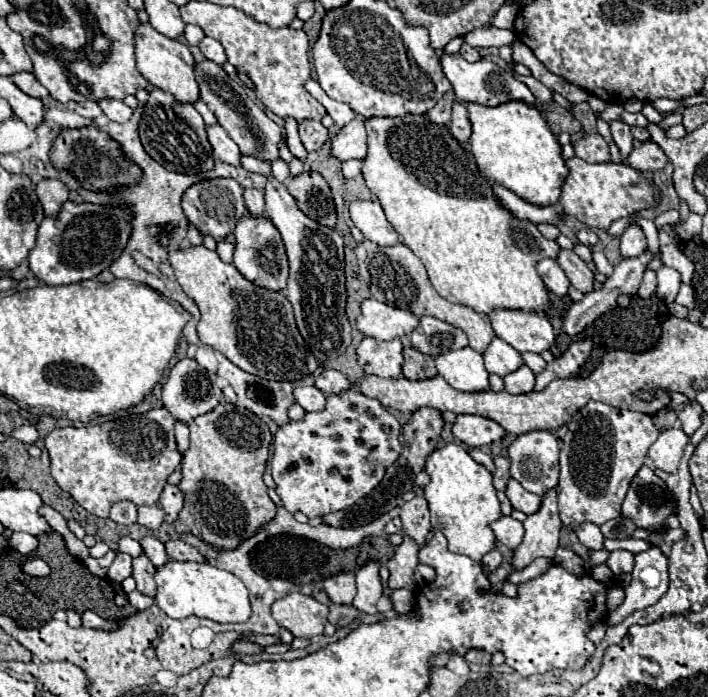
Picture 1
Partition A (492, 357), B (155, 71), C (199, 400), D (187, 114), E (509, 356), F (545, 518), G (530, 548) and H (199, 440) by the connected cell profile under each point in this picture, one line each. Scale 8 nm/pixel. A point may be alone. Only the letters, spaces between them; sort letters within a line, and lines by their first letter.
A E
B
C
D
F G
H

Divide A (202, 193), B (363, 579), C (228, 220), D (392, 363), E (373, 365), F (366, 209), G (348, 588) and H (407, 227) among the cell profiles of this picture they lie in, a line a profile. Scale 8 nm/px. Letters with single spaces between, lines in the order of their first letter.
A C
B
D E
F
G
H

